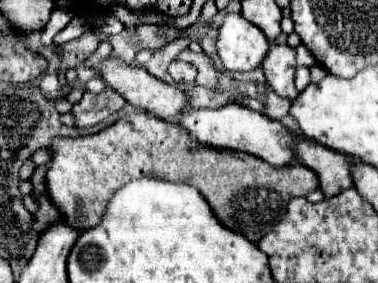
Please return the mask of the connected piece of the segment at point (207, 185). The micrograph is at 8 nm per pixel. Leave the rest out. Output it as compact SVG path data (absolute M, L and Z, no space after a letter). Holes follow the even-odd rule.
M146 111L126 115L108 129L90 137L56 139L48 149L48 195L64 215L66 223L80 231L94 227L100 221L110 195L120 185L140 177L154 177L172 183L182 183L184 179L186 185L192 185L202 193L216 219L226 229L258 243L282 219L282 209L286 209L292 197L306 197L318 187L316 173L304 165L276 169L264 159L242 151L218 151L200 145L178 125L158 119ZM282 179L284 201L280 187Z

